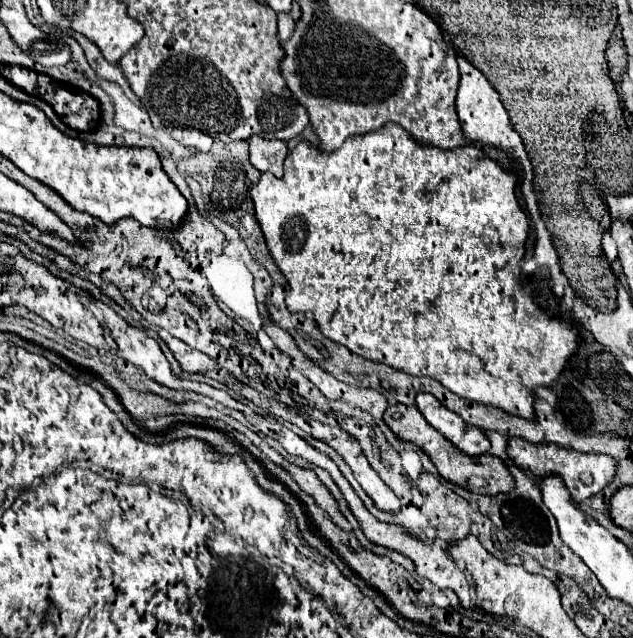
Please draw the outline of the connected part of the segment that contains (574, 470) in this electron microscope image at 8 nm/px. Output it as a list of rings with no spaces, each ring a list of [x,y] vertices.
[[[511,437],[507,441],[507,455],[509,459],[523,469],[525,473],[531,473],[535,479],[537,477],[547,477],[549,473],[557,473],[563,477],[565,487],[569,489],[573,501],[585,501],[587,497],[599,493],[615,475],[615,461],[605,455],[587,455],[587,453],[577,453],[573,449],[563,449],[557,445],[531,445],[525,439]]]

